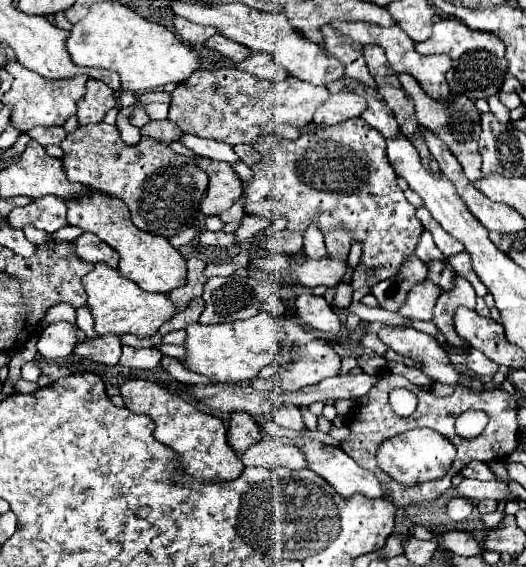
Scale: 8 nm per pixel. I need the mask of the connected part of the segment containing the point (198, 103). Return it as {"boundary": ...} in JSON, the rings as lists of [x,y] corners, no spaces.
{"boundary":[[[198,70],[172,92],[168,120],[184,134],[212,138],[224,144],[252,144],[262,134],[272,134],[278,124],[306,126],[314,110],[328,100],[326,86],[314,86],[288,76],[284,82],[268,82],[240,70]]]}

